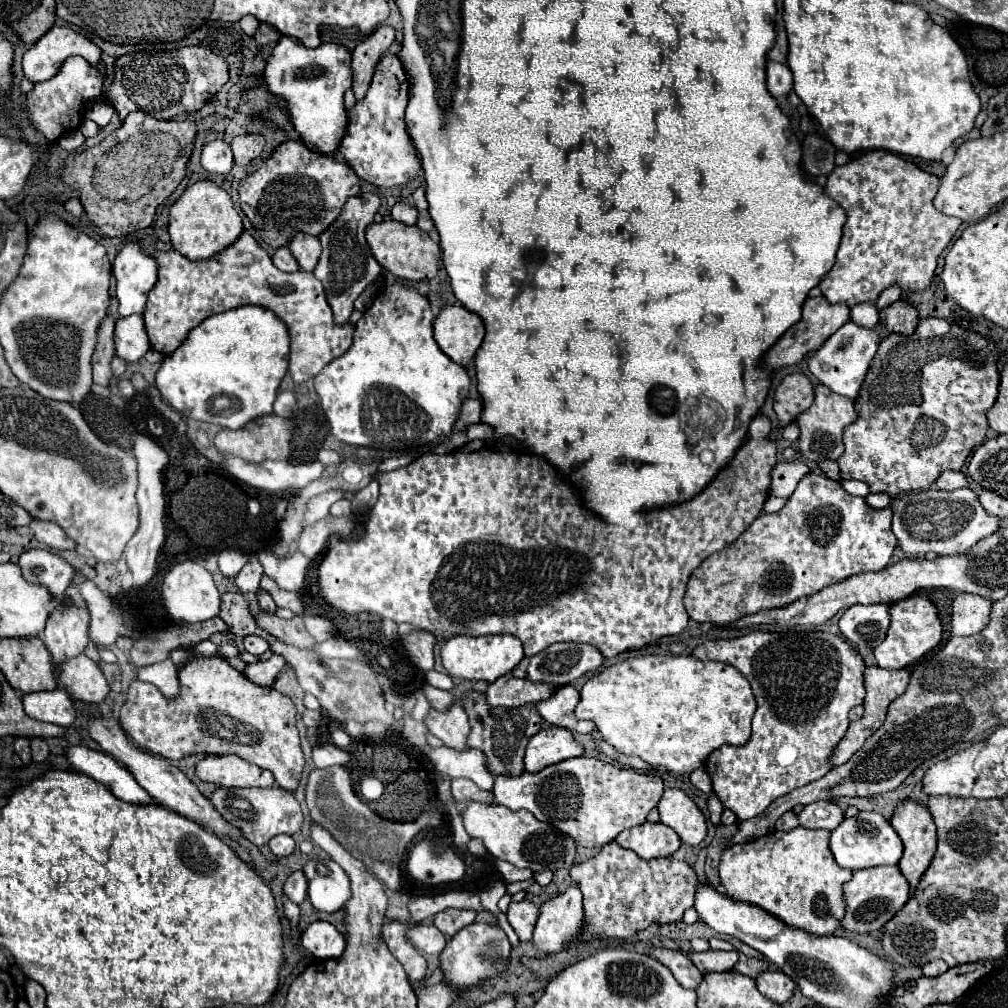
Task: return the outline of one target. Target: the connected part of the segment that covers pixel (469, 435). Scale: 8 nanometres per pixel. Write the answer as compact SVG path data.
M484 422L468 426L468 430L462 432L462 434L466 436L468 442L472 442L472 440L492 440L494 438L494 430L490 430L490 426L484 424Z

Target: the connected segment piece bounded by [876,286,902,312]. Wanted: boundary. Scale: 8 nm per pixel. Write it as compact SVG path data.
M893 286L887 288L880 294L878 300L876 301L876 308L880 312L893 302L901 299L902 289L899 286Z

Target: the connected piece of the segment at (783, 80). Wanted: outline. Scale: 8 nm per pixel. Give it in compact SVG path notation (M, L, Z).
M768 62L768 66L766 66L766 84L768 84L768 90L774 98L788 96L788 92L792 90L792 72L788 70L786 64Z

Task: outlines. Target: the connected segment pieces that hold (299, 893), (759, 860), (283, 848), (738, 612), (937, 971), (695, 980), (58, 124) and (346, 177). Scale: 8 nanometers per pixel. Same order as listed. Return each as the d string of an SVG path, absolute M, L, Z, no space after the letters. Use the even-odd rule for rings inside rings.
M302 870L294 872L288 876L288 880L284 882L284 894L288 896L288 900L292 900L294 904L302 904L306 900L306 876L302 874Z
M796 826L794 830L788 830L788 832L774 830L772 834L766 834L754 842L736 844L728 848L722 854L722 860L718 866L724 892L732 896L734 900L744 900L764 908L766 912L784 920L788 926L796 926L818 936L832 934L840 926L840 918L844 916L842 884L852 878L852 872L836 866L836 860L832 858L832 852L828 850L828 838L830 838L830 830L808 830L808 828Z
M288 834L274 836L268 846L270 846L270 850L272 850L274 856L290 856L294 852L294 848L296 848L292 836L288 836Z
M808 474L800 480L798 488L780 512L760 514L760 518L756 518L752 526L748 526L748 530L732 542L732 546L712 554L700 564L700 568L694 570L684 596L686 612L696 622L728 626L748 614L788 606L788 602L796 602L796 598L816 594L824 586L844 582L854 574L880 572L888 566L892 552L898 546L896 536L890 530L890 520L890 508L876 510L868 506L864 498L850 496L840 482L824 474Z
M932 960L932 962L928 962L928 964L922 968L922 972L924 972L924 976L940 976L940 974L944 974L948 968L950 968L950 966L948 966L944 960Z
M652 946L648 950L648 956L654 956L660 964L664 964L674 978L680 982L680 986L696 990L702 982L702 972L694 966L694 962L686 956L682 950L670 950L664 946Z
M80 56L68 58L50 80L34 84L32 92L28 92L28 96L26 96L28 120L50 142L58 140L66 132L78 130L84 122L88 102L100 98L100 94L102 94L104 78L106 78L106 66L102 60L96 66L92 66L88 60L84 60Z
M288 140L254 174L240 182L238 194L240 206L258 230L258 236L268 246L280 248L296 232L312 236L324 232L336 220L346 198L360 194L360 182L350 166L310 150L302 142Z

